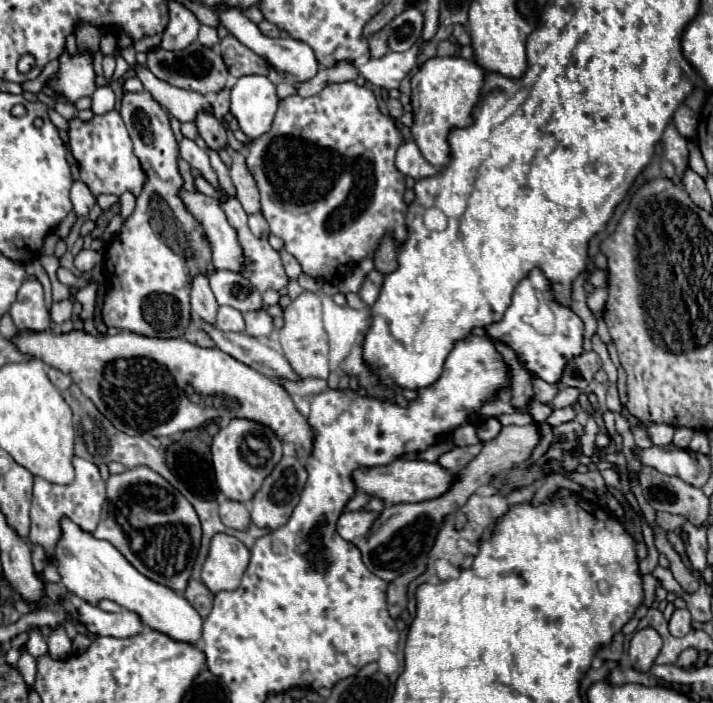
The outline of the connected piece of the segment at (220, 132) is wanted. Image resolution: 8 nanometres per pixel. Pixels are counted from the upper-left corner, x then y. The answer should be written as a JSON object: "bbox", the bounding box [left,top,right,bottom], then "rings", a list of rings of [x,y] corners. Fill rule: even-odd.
{"bbox":[196,112,226,152],"rings":[[[202,112],[202,116],[198,116],[196,120],[196,126],[198,126],[198,132],[202,136],[202,140],[206,142],[206,146],[214,152],[220,152],[222,148],[226,148],[226,128],[216,120],[214,114],[210,112]]]}

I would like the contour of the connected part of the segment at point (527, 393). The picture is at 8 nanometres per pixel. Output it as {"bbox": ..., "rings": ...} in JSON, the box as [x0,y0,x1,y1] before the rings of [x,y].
{"bbox":[496,342,532,410],"rings":[[[496,342],[496,348],[498,352],[502,354],[504,362],[510,366],[512,370],[512,394],[510,394],[510,404],[516,408],[516,410],[522,410],[526,406],[526,402],[532,398],[532,380],[530,380],[530,374],[520,366],[516,354],[512,348],[508,348],[506,344],[502,342]]]}

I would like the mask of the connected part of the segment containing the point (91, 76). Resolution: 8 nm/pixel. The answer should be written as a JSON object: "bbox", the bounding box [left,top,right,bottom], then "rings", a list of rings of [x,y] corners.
{"bbox":[50,52,96,102],"rings":[[[66,52],[60,56],[60,70],[52,76],[50,86],[58,90],[66,100],[76,102],[82,96],[90,96],[96,90],[96,74],[92,70],[90,54],[68,56]]]}

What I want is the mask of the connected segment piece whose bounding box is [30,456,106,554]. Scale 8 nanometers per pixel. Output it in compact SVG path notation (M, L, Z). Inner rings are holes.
M74 456L74 470L76 470L76 480L70 486L58 486L58 484L50 484L42 478L34 478L34 496L32 496L32 510L30 510L30 520L32 520L32 528L30 528L30 542L40 544L48 554L54 550L54 544L60 538L60 518L68 516L72 522L76 522L82 530L86 532L94 532L94 528L98 526L100 520L100 512L102 506L106 502L106 484L98 472L98 466Z

